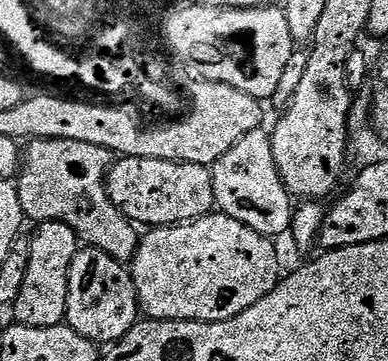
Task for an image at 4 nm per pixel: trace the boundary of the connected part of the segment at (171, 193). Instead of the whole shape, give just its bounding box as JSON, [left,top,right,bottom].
[107,157,215,227]

